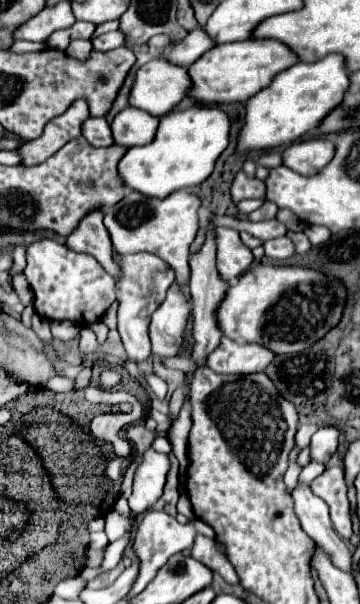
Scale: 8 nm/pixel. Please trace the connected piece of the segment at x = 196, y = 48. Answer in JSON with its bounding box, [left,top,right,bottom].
[163,27,215,65]

